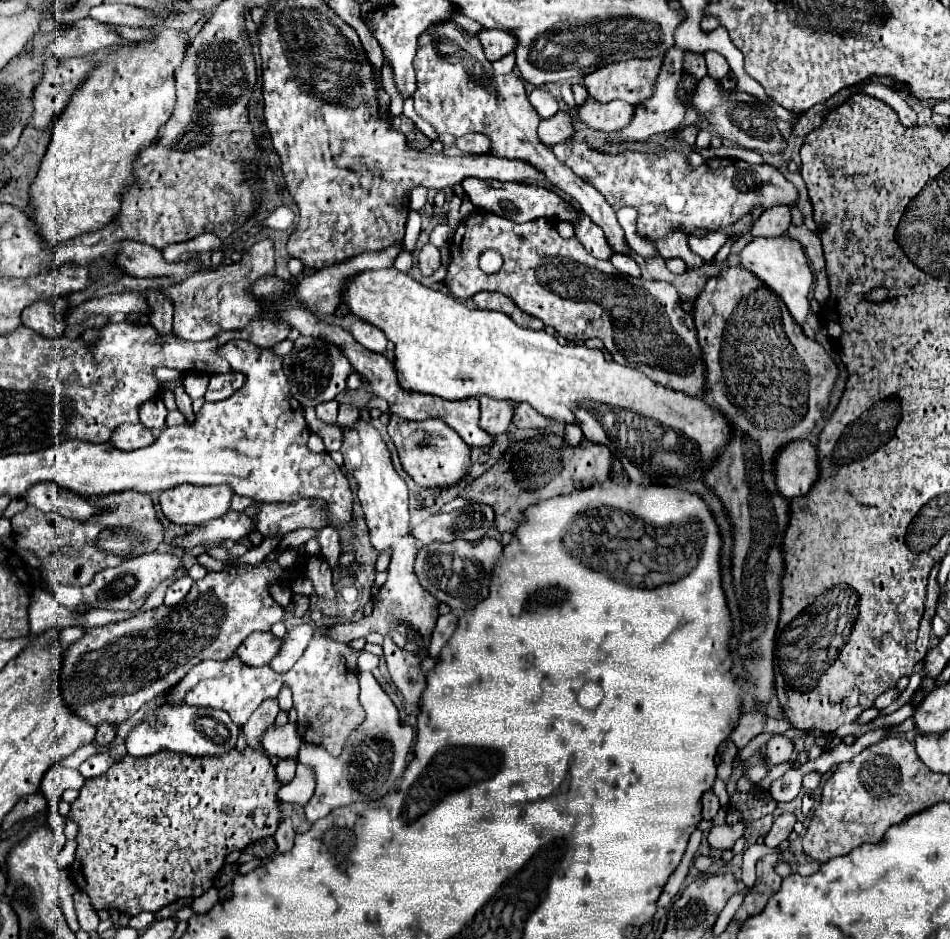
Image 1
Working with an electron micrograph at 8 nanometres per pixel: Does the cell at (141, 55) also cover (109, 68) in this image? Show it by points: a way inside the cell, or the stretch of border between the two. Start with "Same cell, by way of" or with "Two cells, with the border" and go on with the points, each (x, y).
Same cell, by way of (111, 64)

